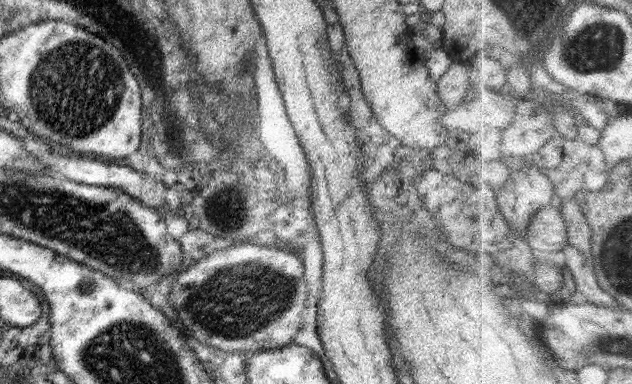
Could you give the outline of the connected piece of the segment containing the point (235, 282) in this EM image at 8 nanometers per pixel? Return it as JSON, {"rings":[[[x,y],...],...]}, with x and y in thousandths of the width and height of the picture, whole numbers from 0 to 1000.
{"rings":[[[370,638],[347,648],[307,690],[280,708],[267,768],[269,794],[288,823],[286,839],[294,875],[310,880],[351,914],[383,911],[403,922],[416,909],[445,906],[464,893],[481,839],[479,810],[486,781],[481,708],[479,677],[460,651],[445,643]]]}

